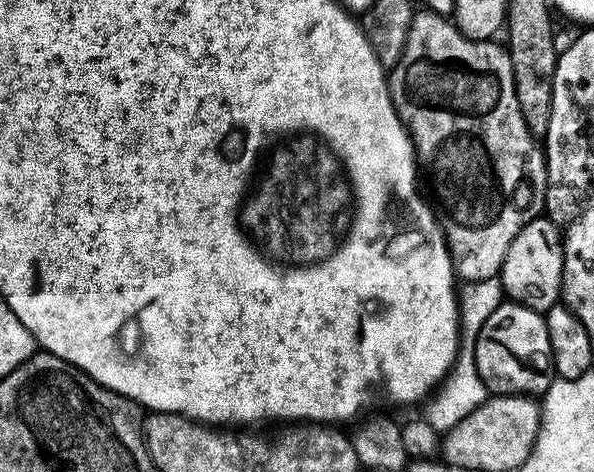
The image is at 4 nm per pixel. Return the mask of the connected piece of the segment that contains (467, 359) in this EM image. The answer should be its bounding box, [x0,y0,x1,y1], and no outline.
[422,278,504,434]

